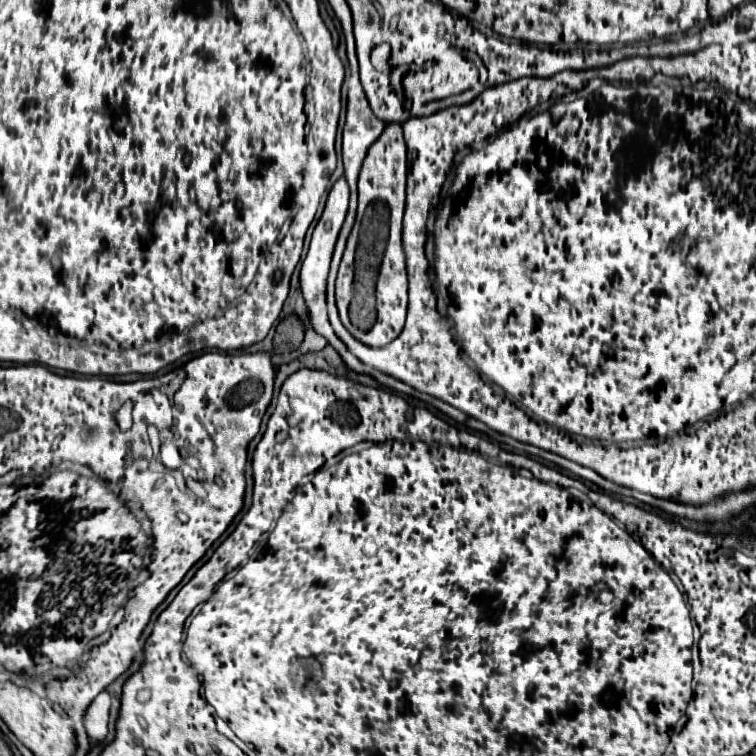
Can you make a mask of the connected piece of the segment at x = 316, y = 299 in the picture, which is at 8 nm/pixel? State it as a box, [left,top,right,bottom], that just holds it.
[300,179,402,391]

